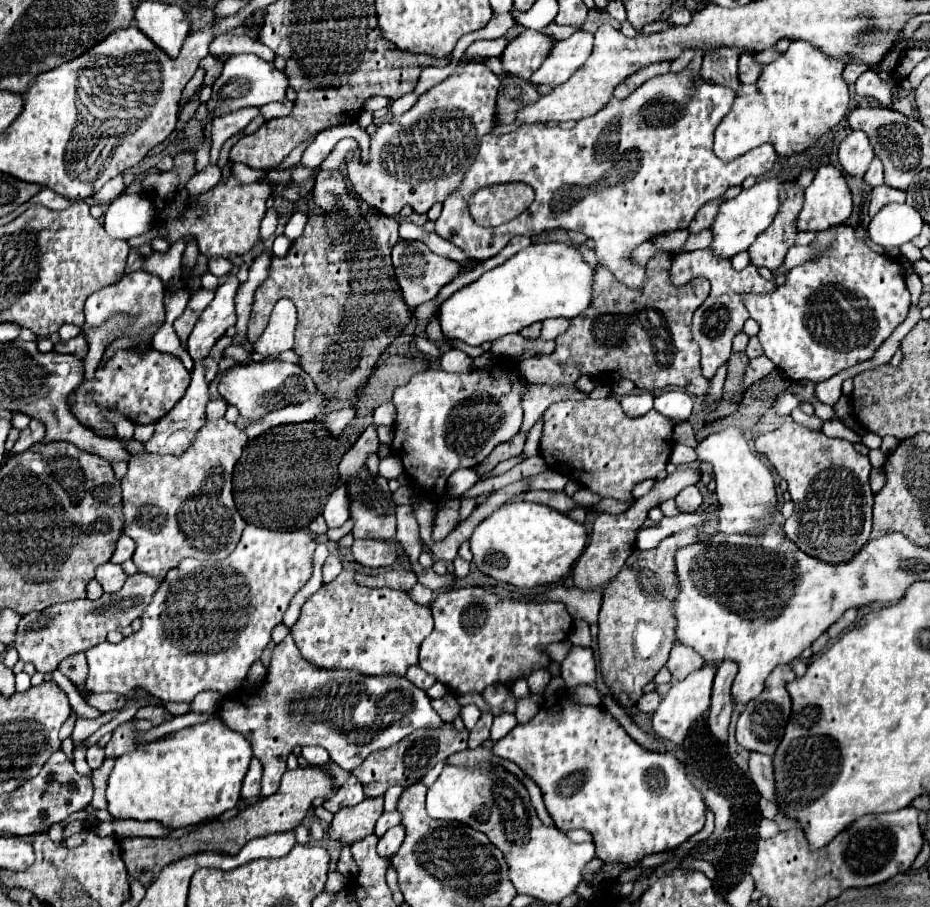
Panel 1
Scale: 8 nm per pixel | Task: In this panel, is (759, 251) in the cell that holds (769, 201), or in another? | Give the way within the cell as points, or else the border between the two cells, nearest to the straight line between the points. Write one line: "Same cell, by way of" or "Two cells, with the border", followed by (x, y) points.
Two cells, with the border (748, 250), (748, 247), (754, 243), (756, 237), (760, 236), (760, 233), (763, 233), (774, 222), (783, 199), (785, 184), (792, 178)

